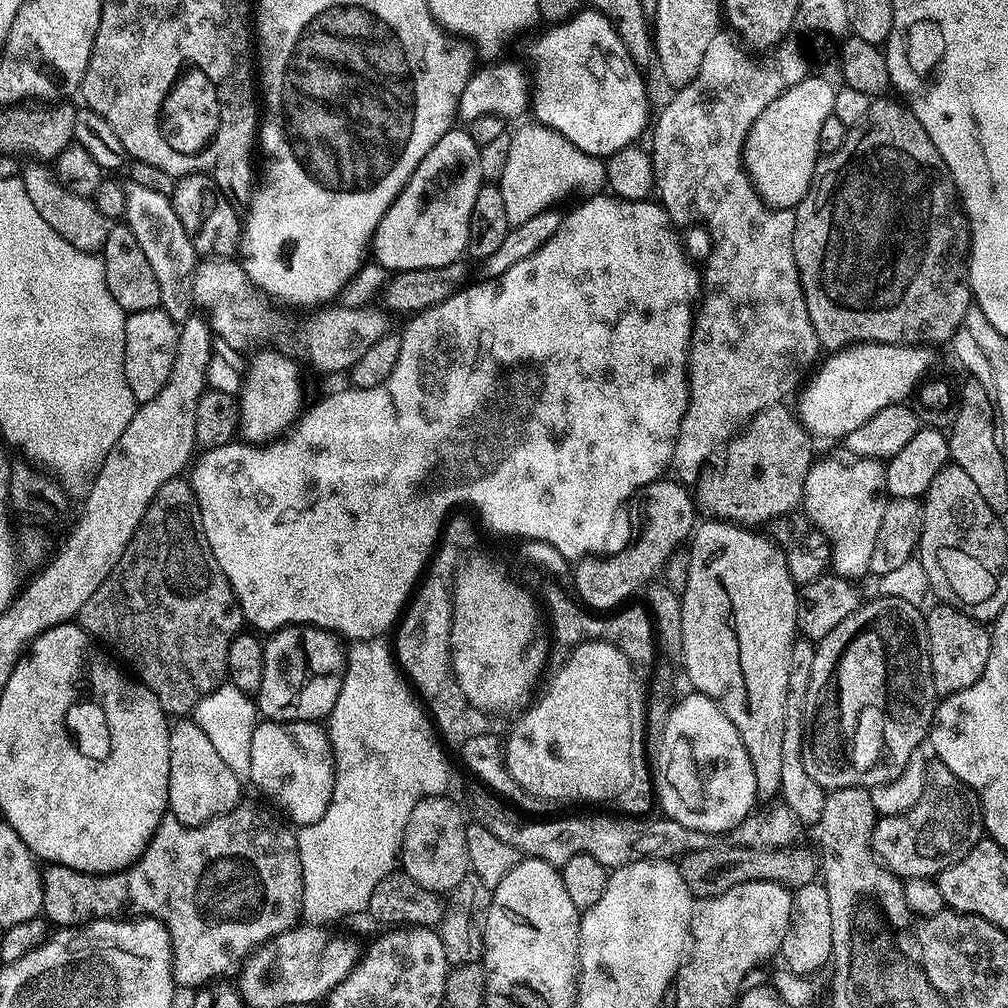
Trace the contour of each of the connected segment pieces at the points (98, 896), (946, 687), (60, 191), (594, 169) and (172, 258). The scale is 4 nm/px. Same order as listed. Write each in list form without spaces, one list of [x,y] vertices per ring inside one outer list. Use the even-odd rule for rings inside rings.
[[[241,802],[229,812],[223,812],[221,816],[215,816],[213,820],[207,820],[191,828],[178,818],[165,814],[158,830],[154,830],[152,841],[146,846],[146,850],[132,863],[132,867],[122,871],[114,872],[106,876],[94,876],[83,872],[75,872],[61,864],[54,864],[43,869],[44,878],[44,907],[43,915],[49,925],[60,928],[75,928],[81,924],[90,924],[101,918],[151,918],[166,928],[170,934],[172,943],[172,978],[181,989],[196,988],[199,984],[208,984],[215,976],[224,976],[232,967],[248,959],[260,945],[267,940],[272,940],[278,934],[296,927],[302,920],[302,862],[296,845],[296,832],[287,823],[279,824],[270,813],[256,804]]]
[[[943,602],[933,603],[927,609],[924,621],[937,697],[953,696],[955,692],[974,686],[974,682],[978,682],[986,670],[986,658],[990,658],[992,637],[989,629],[981,621]]]
[[[32,162],[27,166],[29,168],[22,172],[26,194],[30,194],[30,202],[34,202],[34,206],[38,209],[38,214],[42,214],[42,218],[48,223],[50,230],[54,230],[54,234],[66,238],[66,242],[70,242],[70,246],[74,246],[78,250],[93,254],[99,253],[106,242],[106,234],[110,227],[110,221],[98,211],[96,205],[92,203],[89,197],[70,194],[70,190],[66,190],[64,185],[56,179],[55,171],[51,167],[45,166],[40,162]]]
[[[531,122],[511,133],[510,154],[506,157],[506,170],[498,182],[506,205],[509,225],[521,224],[534,218],[534,214],[555,209],[575,192],[596,194],[606,184],[606,164],[601,157],[591,156],[574,146],[558,130],[546,124]]]
[[[129,183],[124,189],[126,194],[126,210],[123,219],[128,228],[138,238],[138,246],[146,253],[146,259],[154,269],[154,278],[158,278],[158,294],[160,307],[170,318],[183,322],[193,315],[192,274],[198,263],[198,253],[190,242],[186,230],[182,230],[182,222],[178,222],[178,214],[174,214],[171,199],[158,190],[150,190],[141,184]]]

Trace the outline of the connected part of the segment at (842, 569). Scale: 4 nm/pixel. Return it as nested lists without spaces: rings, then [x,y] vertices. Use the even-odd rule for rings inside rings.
[[[859,458],[849,461],[847,464],[844,460],[817,459],[806,474],[802,508],[811,527],[824,532],[832,543],[831,571],[856,582],[859,576],[869,575],[874,542],[878,542],[878,530],[890,497],[881,461]]]

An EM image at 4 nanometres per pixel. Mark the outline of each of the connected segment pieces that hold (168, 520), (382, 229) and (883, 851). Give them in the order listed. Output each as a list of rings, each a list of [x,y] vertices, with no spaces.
[[[175,478],[167,480],[154,494],[122,558],[118,558],[118,566],[114,566],[106,582],[90,594],[86,606],[82,606],[78,623],[97,641],[109,644],[136,671],[133,672],[135,679],[156,695],[169,717],[184,718],[206,694],[225,683],[230,642],[240,635],[245,623],[242,610],[235,604],[236,595],[230,582],[210,550],[192,485],[187,479]]]
[[[453,126],[422,158],[422,162],[408,184],[396,195],[396,201],[386,210],[382,222],[378,222],[376,233],[372,236],[371,251],[376,251],[375,263],[389,273],[422,270],[423,268],[440,268],[448,263],[459,261],[468,247],[468,227],[470,226],[470,210],[474,210],[474,198],[478,198],[478,190],[485,183],[480,161],[480,145],[470,138],[463,127]]]
[[[932,762],[928,766],[922,798],[902,814],[877,819],[874,851],[880,863],[895,876],[935,878],[942,870],[954,866],[954,862],[966,858],[966,854],[970,854],[970,850],[974,850],[977,842],[985,836],[980,797],[944,764]]]

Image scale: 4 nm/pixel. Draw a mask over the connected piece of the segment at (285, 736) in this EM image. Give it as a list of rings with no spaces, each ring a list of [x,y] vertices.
[[[265,719],[257,723],[254,739],[250,741],[250,774],[247,779],[256,783],[289,816],[287,819],[293,825],[313,824],[326,814],[335,777],[336,758],[332,755],[332,743],[319,723]]]

